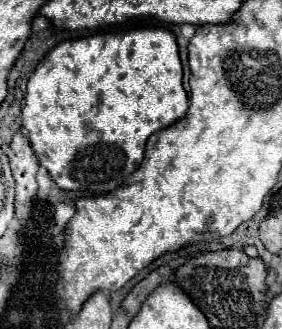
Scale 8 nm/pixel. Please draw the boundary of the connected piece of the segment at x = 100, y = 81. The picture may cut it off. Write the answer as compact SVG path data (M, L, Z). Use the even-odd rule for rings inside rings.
M163 27L99 33L59 43L31 75L23 103L23 127L29 131L39 163L65 191L83 191L89 195L113 191L143 161L147 139L179 117L185 117L189 103L181 75L175 35Z

